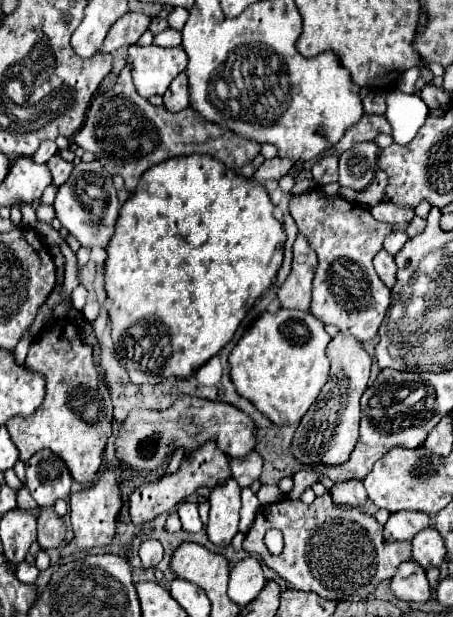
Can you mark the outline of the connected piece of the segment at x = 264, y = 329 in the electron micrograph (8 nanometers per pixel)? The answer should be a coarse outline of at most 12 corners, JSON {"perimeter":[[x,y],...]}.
{"perimeter":[[265,311],[229,355],[231,381],[293,425],[327,381],[311,313]]}

